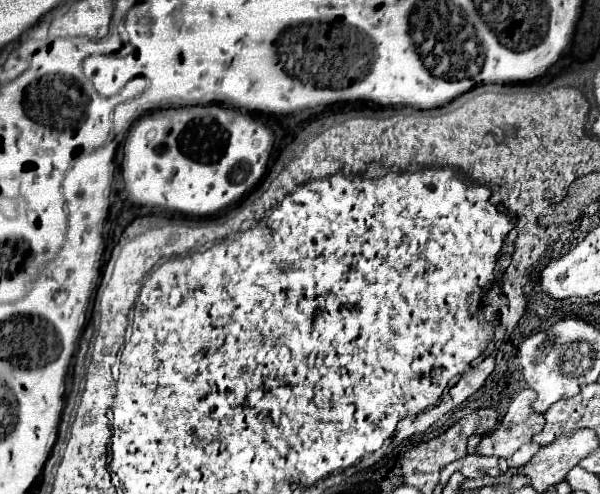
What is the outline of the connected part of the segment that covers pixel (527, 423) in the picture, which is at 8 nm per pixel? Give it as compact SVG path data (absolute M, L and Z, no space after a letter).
M523 389L515 395L503 421L487 435L481 437L477 445L477 455L497 455L511 457L521 445L531 443L533 435L543 429L543 415L531 409L535 391Z

